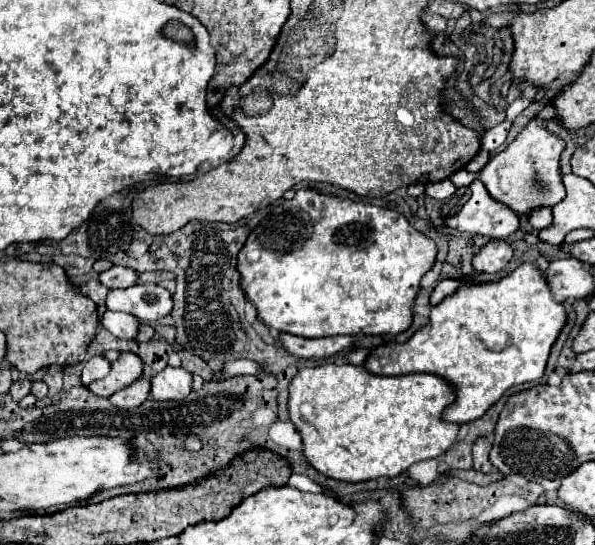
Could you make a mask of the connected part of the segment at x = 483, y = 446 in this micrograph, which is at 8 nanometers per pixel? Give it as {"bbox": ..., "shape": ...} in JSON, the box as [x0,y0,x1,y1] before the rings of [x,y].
{"bbox":[473,437,493,473],"shape":[[[479,437],[473,443],[473,469],[483,471],[483,473],[493,471],[493,465],[489,463],[489,449],[491,449],[489,437]]]}

